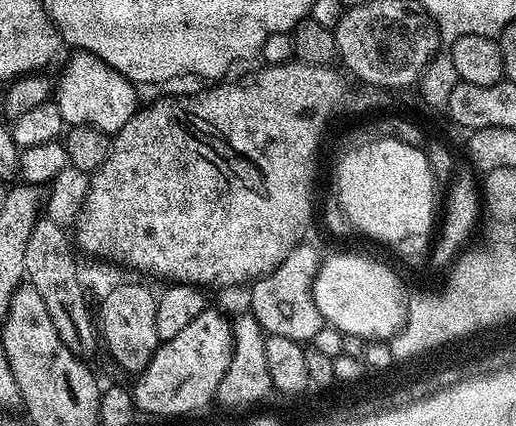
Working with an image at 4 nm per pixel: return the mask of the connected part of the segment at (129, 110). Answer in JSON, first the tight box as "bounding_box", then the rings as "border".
{"bounding_box":[55,51,139,133],"border":[[[77,51],[70,57],[61,81],[56,82],[55,102],[69,127],[94,127],[106,133],[116,133],[139,110],[137,91],[138,88],[111,69],[111,65],[88,52]]]}

